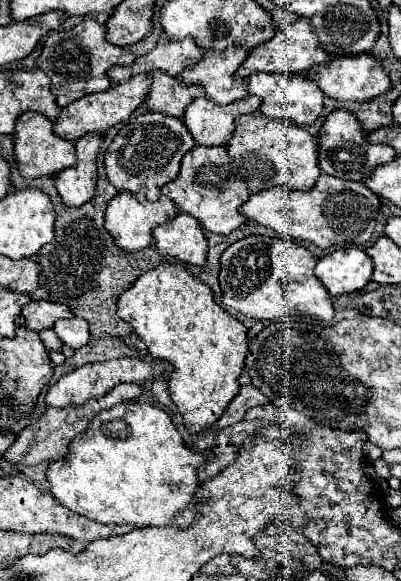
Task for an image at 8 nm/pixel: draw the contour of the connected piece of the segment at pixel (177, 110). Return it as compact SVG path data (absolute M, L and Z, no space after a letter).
M152 70L150 78L152 78L152 84L150 84L150 92L148 92L144 104L152 112L182 118L184 108L194 98L202 96L202 90L198 86L186 86L178 78L168 76L168 74L160 72L160 70Z

